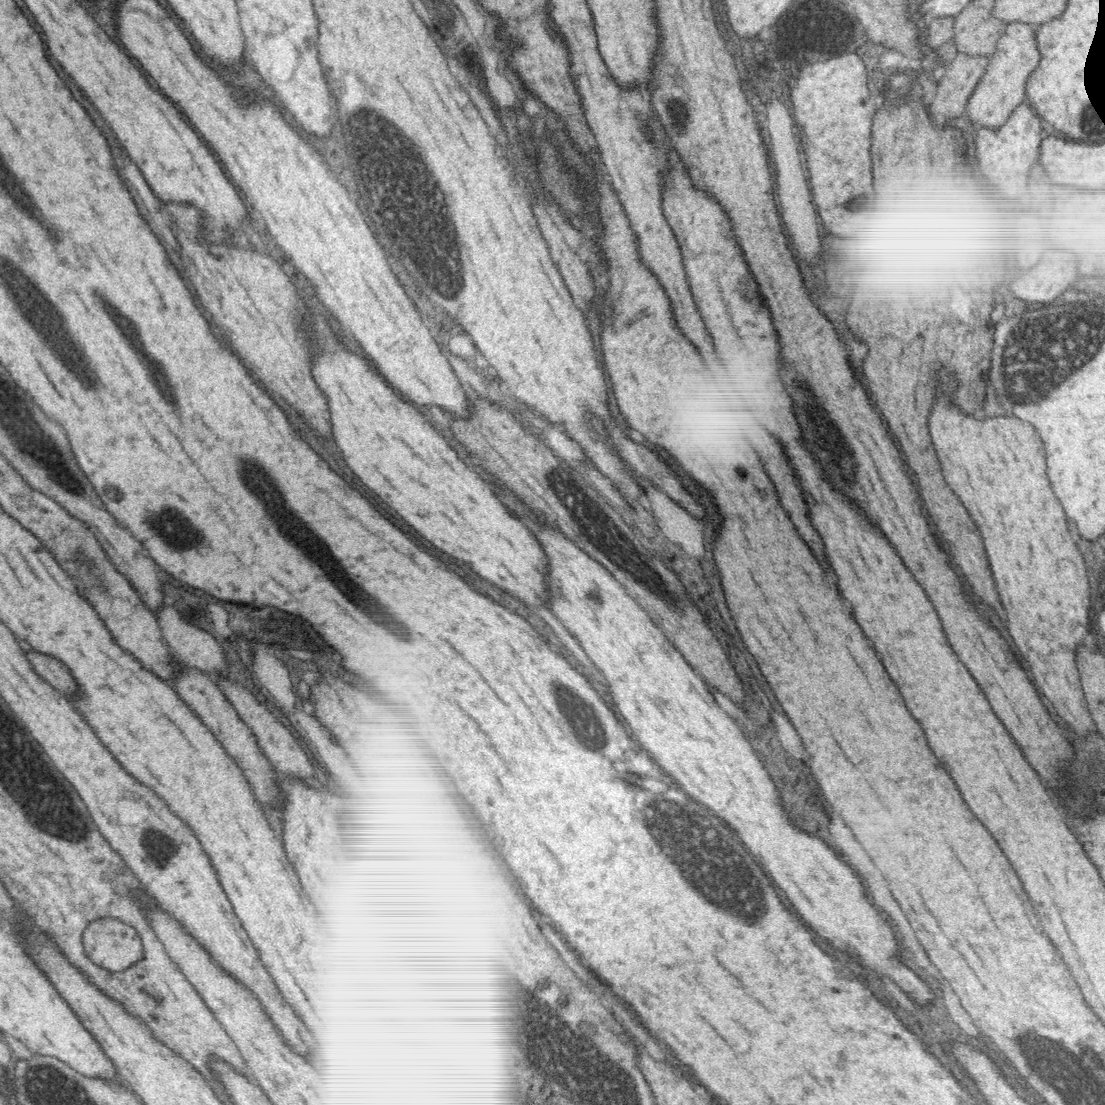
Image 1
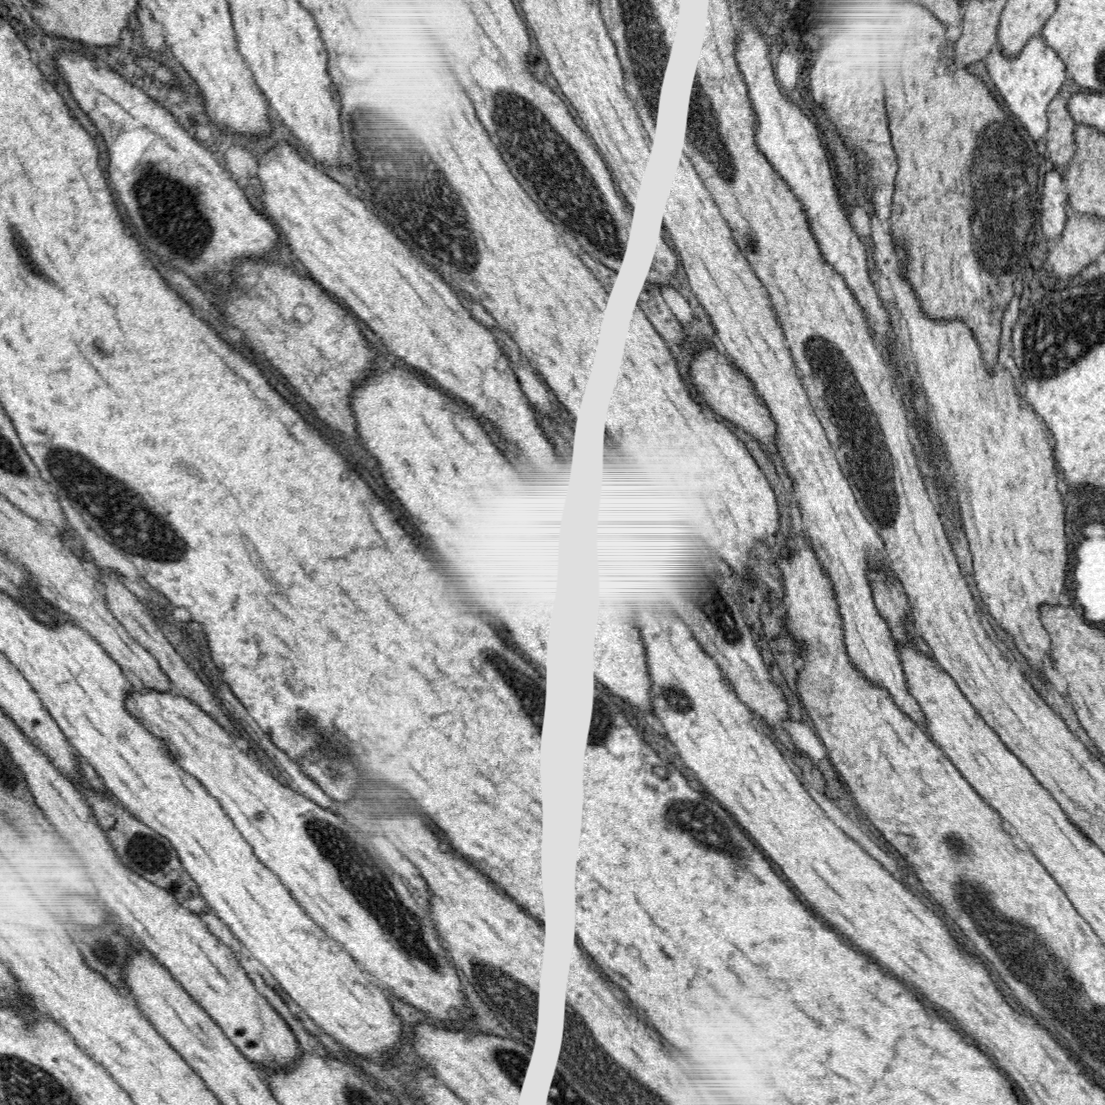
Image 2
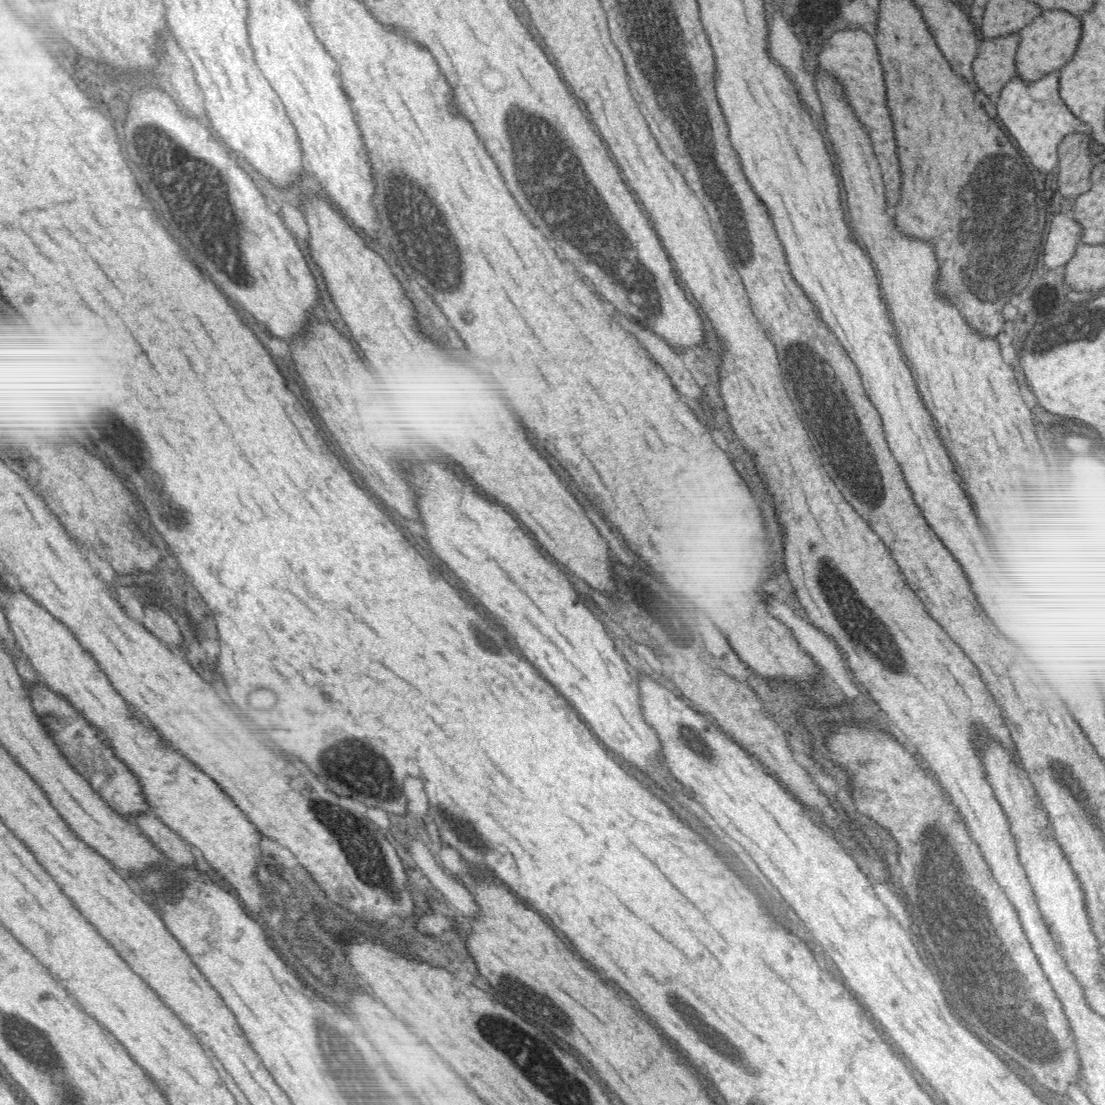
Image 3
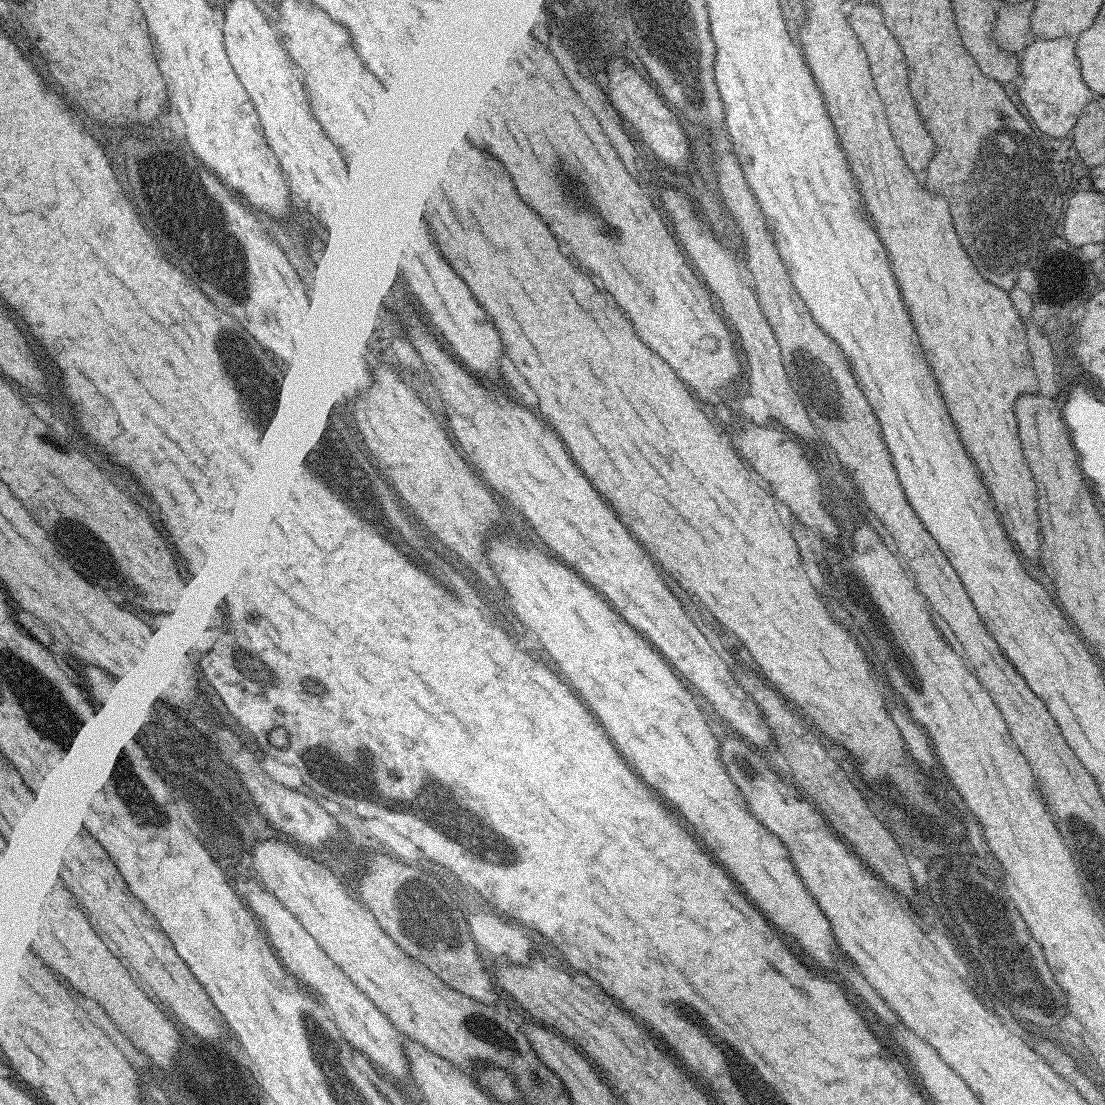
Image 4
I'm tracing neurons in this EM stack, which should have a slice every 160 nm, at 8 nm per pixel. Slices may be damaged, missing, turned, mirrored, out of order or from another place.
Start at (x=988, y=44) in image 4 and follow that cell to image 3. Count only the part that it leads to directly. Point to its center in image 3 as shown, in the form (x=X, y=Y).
(x=953, y=32)

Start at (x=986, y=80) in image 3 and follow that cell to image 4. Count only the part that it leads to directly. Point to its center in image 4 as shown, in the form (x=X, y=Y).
(x=1013, y=28)

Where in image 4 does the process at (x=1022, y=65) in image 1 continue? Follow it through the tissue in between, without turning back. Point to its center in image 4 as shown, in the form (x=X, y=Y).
(x=1069, y=6)

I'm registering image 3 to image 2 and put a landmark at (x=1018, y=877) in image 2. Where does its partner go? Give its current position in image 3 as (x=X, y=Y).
(x=991, y=888)

